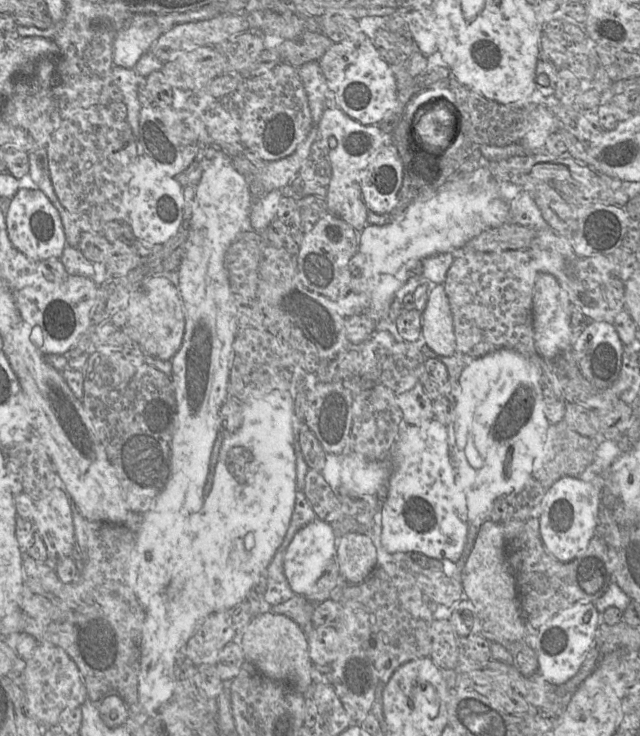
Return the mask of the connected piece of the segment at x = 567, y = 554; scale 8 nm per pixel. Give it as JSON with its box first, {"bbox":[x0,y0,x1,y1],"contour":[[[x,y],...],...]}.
{"bbox":[539,477,599,562],"contour":[[[564,477],[544,493],[539,521],[540,536],[547,552],[559,562],[570,562],[587,550],[599,521],[597,489],[579,477]]]}

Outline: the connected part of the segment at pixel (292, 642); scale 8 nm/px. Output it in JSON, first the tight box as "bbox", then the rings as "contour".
{"bbox":[241,611,314,695],"contour":[[[272,611],[253,617],[242,635],[241,647],[246,662],[265,677],[289,683],[305,695],[314,685],[311,678],[314,664],[309,657],[307,636],[292,619]]]}

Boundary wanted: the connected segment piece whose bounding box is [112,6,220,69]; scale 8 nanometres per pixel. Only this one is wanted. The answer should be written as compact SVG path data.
M204 6L190 12L136 15L114 39L113 64L134 69L140 57L149 51L163 33L185 22L207 21L218 14L220 14L218 6Z

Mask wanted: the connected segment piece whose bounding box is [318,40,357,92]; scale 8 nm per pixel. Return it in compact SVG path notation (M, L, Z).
M349 40L333 43L318 60L320 69L326 79L328 89L337 90L345 71L357 58L357 47Z

